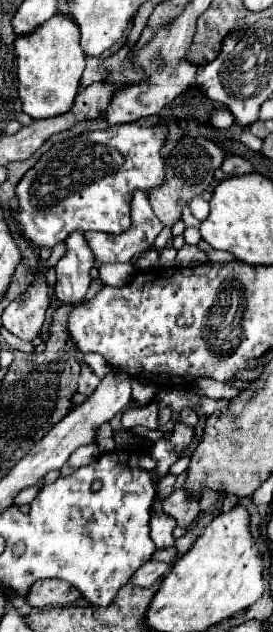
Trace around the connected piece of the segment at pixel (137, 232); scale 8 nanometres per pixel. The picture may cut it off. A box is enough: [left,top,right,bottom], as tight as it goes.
[84,189,164,263]

